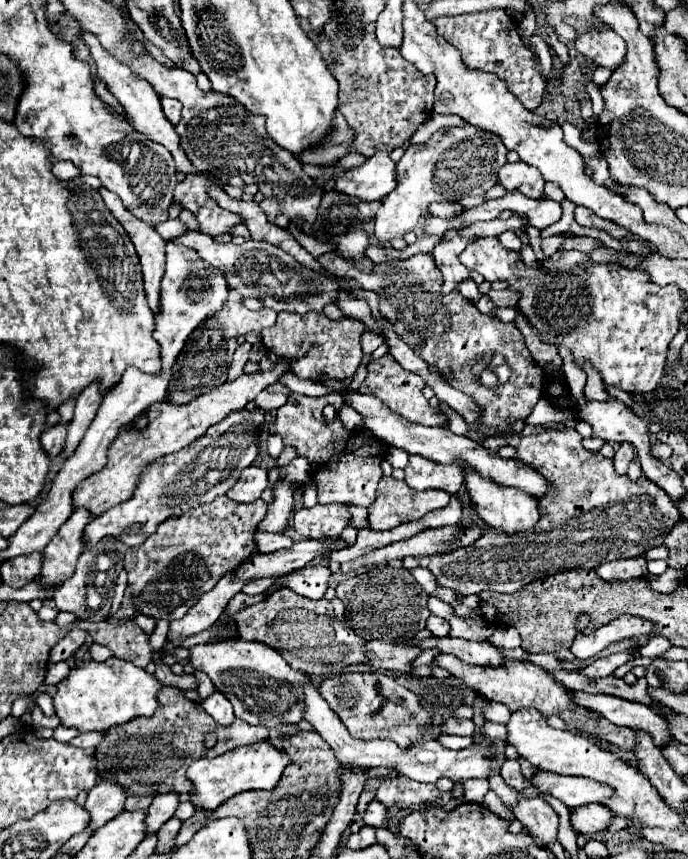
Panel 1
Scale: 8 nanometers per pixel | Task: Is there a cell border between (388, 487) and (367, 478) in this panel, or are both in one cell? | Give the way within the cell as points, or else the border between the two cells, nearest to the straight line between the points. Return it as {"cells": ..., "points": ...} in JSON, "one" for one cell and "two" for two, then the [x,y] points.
{"cells":"two","points":[[368,509],[369,506],[371,506],[371,504],[373,504],[373,502],[376,500],[377,486],[380,482],[380,479],[384,476]]}

